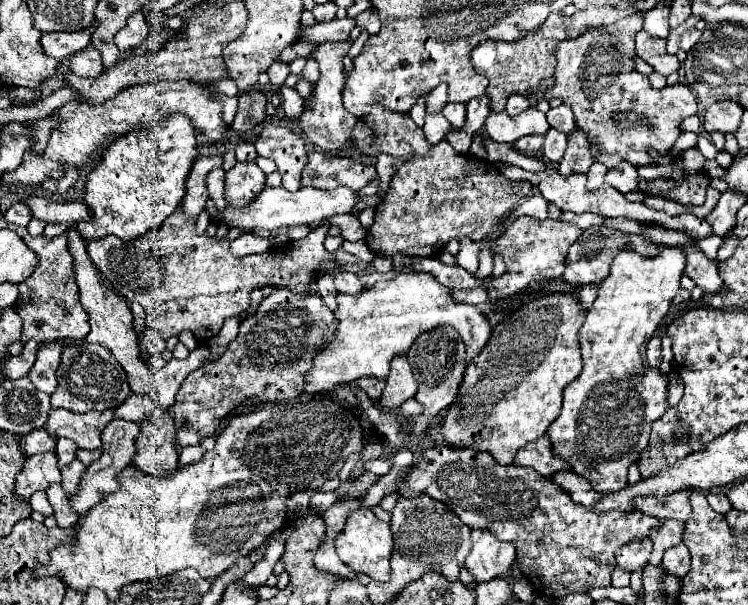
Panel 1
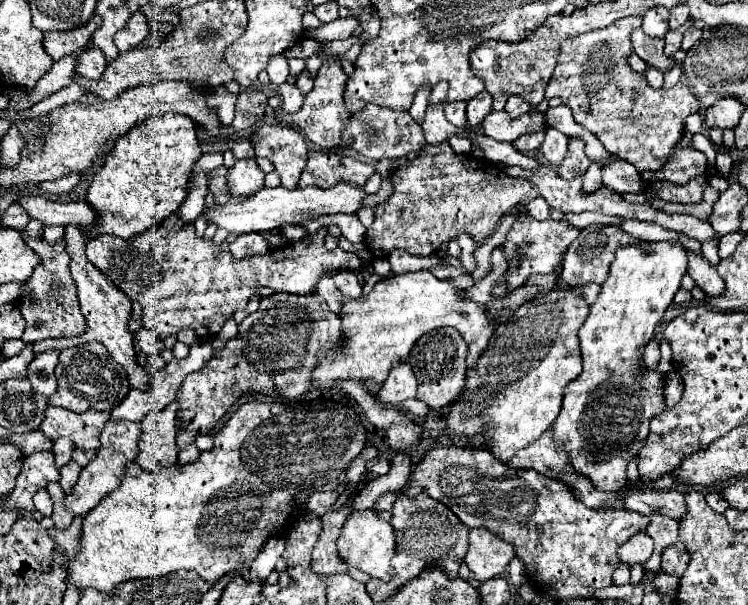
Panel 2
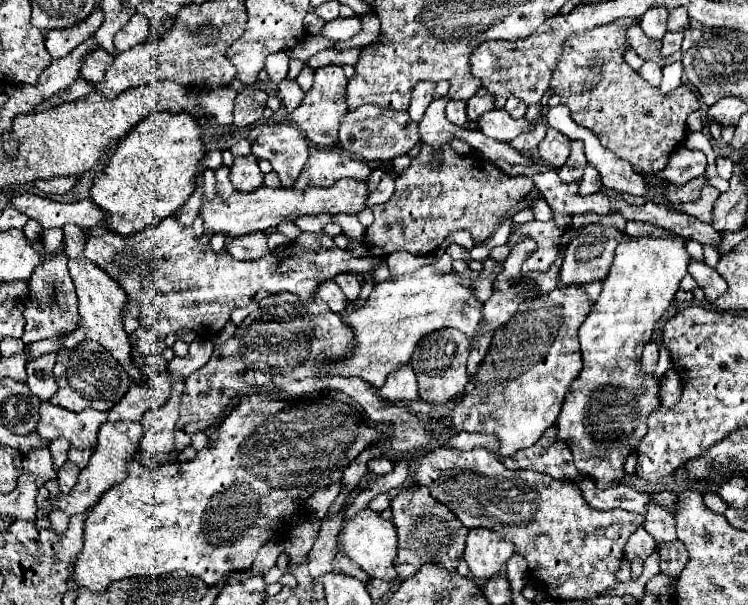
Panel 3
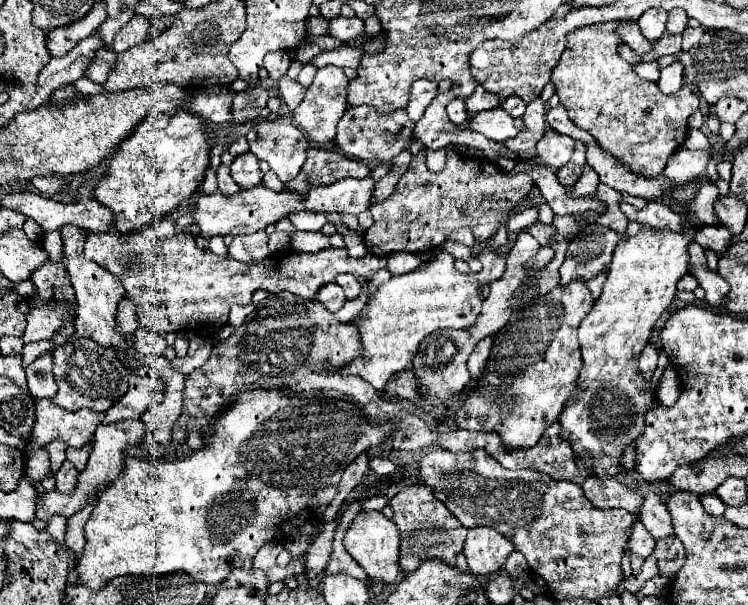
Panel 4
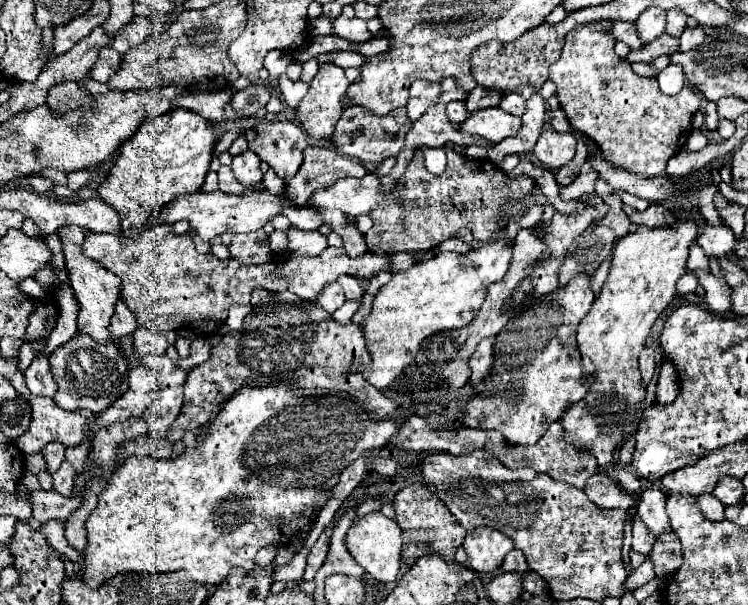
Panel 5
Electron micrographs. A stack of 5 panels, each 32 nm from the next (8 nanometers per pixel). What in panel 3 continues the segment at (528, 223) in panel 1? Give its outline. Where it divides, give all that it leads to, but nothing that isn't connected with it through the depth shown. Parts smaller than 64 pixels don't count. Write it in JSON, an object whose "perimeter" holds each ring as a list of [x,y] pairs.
{"perimeter":[[[534,220],[530,224],[516,228],[510,234],[508,244],[514,246],[520,240],[520,236],[532,236],[538,242],[536,252],[522,266],[522,274],[528,274],[528,272],[546,272],[550,268],[550,264],[556,260],[558,244],[568,244],[576,236],[576,232],[574,230],[562,232],[560,228],[556,228],[554,220],[550,220],[550,222]]]}

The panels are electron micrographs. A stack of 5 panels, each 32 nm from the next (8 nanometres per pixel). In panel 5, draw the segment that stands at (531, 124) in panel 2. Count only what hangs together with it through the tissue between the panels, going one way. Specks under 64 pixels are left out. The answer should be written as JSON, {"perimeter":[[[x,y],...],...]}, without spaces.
{"perimeter":[[[494,106],[488,110],[472,112],[462,124],[458,124],[458,130],[466,132],[466,134],[478,134],[484,140],[496,144],[502,138],[516,136],[520,124],[522,124],[520,118],[514,118]]]}

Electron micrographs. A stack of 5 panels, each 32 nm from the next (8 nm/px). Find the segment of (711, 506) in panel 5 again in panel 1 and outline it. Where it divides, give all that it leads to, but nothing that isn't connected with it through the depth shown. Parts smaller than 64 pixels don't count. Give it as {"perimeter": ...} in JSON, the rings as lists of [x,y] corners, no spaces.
{"perimeter":[[[708,494],[706,498],[708,498],[708,504],[712,506],[712,510],[716,510],[718,514],[726,514],[732,508],[730,502],[726,500],[726,496],[722,496],[722,494]]]}

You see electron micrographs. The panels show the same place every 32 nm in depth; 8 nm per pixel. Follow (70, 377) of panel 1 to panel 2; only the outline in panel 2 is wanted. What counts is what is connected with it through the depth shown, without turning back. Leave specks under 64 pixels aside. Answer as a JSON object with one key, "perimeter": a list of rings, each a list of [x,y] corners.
{"perimeter":[[[86,342],[82,346],[61,350],[54,374],[58,380],[58,390],[50,398],[50,404],[72,412],[84,412],[88,408],[112,410],[124,400],[126,392],[130,390],[126,370],[98,342]]]}

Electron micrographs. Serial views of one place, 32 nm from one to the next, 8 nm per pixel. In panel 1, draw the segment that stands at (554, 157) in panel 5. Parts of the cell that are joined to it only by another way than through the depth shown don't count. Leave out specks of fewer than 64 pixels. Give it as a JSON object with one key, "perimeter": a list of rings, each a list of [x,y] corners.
{"perimeter":[[[550,128],[550,130],[546,132],[546,142],[544,142],[544,146],[542,146],[544,158],[546,158],[548,162],[552,162],[552,164],[558,164],[558,162],[562,160],[564,152],[566,152],[566,134]]]}

